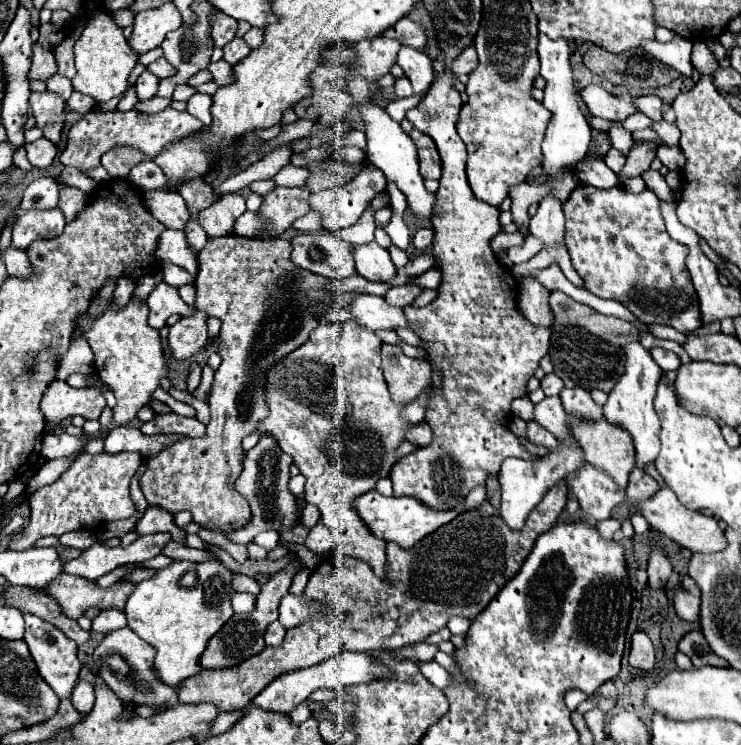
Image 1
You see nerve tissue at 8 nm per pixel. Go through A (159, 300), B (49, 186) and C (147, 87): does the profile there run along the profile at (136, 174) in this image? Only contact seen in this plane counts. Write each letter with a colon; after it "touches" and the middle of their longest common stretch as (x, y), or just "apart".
A: apart
B: apart
C: apart

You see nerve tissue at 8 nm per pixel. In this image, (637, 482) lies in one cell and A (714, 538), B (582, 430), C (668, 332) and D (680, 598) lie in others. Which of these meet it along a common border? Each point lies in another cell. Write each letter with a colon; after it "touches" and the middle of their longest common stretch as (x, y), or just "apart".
A: touches (645, 499)
B: touches (628, 477)
C: apart
D: apart

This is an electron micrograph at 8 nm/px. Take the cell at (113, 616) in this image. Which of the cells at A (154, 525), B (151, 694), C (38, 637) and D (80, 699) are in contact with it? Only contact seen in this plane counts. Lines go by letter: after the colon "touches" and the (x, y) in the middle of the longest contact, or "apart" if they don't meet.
A: apart
B: touches (115, 629)
C: apart
D: apart

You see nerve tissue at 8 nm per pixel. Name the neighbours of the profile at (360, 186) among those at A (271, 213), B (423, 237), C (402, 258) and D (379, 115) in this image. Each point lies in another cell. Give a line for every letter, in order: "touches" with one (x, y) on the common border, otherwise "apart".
A: touches (308, 202)
B: apart
C: apart
D: touches (378, 168)

